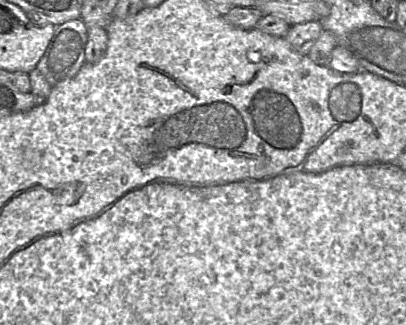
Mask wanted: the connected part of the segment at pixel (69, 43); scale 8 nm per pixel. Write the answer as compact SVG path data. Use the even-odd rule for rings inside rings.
M77 18L56 26L54 34L36 65L52 87L73 77L85 63L88 27Z

